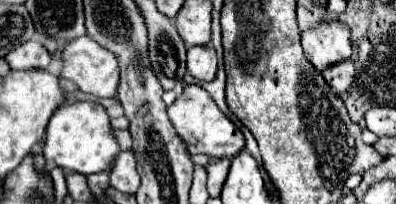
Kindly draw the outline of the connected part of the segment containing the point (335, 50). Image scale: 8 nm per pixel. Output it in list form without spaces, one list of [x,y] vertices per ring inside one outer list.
[[[322,20],[302,32],[302,48],[318,70],[346,60],[352,56],[350,26],[342,20]]]

